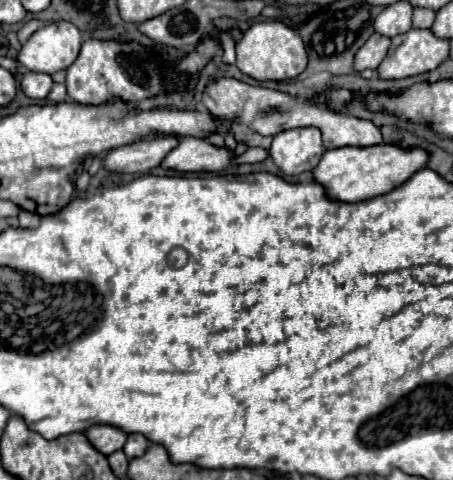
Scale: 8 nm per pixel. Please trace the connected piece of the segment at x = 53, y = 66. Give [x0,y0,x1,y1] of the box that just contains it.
[20,22,82,74]

